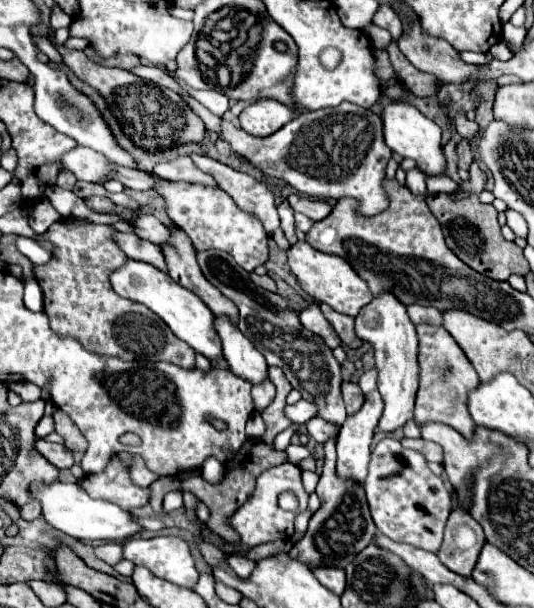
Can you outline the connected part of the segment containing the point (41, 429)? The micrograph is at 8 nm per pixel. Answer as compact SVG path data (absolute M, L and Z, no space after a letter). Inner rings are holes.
M45 415L45 417L39 421L37 429L35 429L35 433L37 433L39 439L41 439L41 437L47 437L47 435L53 433L53 431L55 431L55 423L53 423L53 417L51 417L51 415Z

